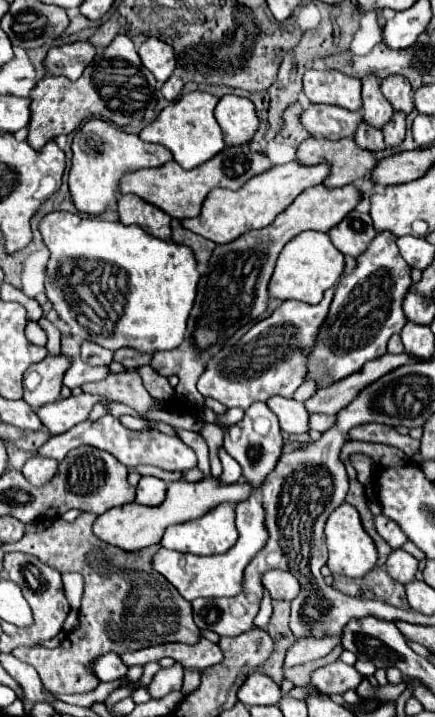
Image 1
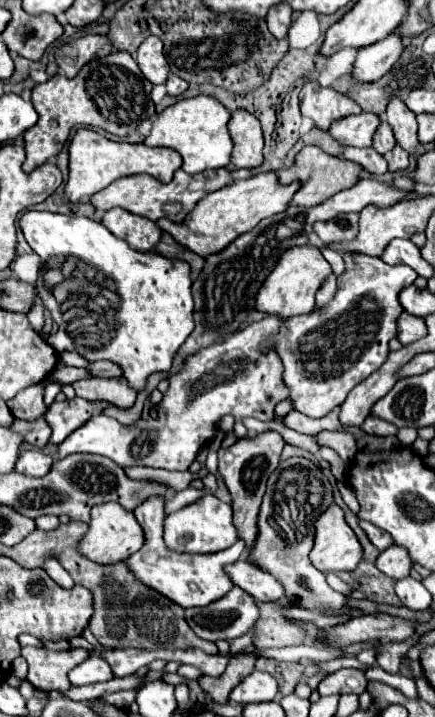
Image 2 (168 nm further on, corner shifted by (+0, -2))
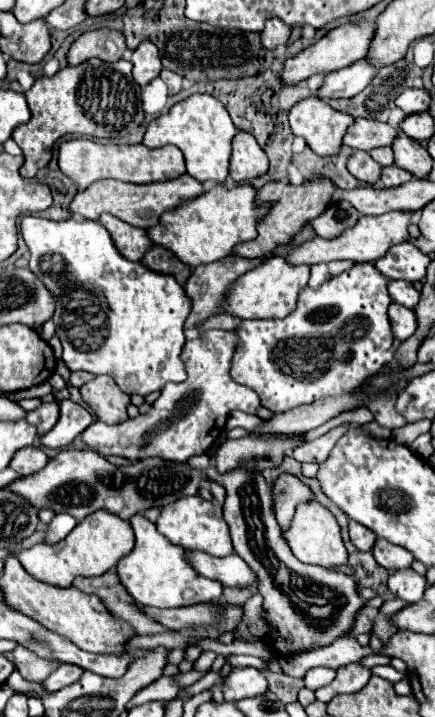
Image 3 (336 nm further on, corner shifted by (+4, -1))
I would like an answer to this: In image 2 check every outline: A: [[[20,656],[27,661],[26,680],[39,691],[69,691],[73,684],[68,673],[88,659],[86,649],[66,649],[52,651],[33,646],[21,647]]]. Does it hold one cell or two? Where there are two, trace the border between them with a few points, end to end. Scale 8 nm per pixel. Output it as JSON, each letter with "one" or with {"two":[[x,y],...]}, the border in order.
{"A":"one"}

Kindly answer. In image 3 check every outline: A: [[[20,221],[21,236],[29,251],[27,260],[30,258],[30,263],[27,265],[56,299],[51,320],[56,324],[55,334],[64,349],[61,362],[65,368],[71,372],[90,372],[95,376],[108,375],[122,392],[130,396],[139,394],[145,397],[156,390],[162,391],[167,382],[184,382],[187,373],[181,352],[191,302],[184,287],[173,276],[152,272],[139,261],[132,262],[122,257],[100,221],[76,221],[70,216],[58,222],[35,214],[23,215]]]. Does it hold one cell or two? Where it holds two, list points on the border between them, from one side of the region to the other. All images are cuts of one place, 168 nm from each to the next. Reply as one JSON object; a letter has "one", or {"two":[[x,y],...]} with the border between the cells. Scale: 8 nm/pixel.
{"A":"one"}

